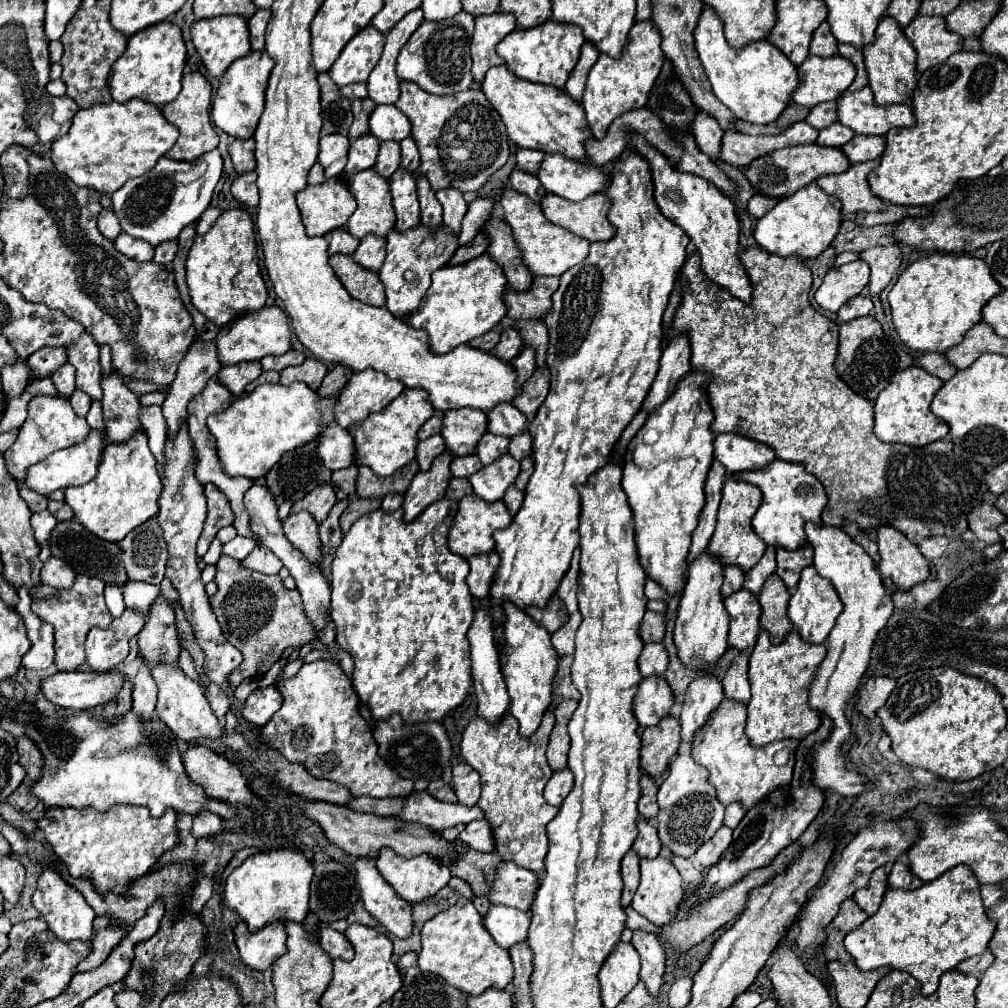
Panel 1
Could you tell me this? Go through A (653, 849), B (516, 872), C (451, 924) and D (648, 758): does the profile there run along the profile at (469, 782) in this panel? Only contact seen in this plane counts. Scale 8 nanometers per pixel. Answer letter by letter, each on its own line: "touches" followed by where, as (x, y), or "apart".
A: apart
B: apart
C: apart
D: apart

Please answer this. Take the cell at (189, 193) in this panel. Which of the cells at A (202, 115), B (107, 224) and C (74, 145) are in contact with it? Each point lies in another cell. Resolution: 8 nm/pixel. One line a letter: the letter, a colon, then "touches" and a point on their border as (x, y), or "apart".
A: touches (189, 161)
B: touches (116, 217)
C: touches (136, 177)

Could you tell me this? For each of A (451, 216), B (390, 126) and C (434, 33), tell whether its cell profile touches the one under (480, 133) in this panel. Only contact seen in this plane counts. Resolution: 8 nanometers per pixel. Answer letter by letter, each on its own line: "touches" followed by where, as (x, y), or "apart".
A: touches (451, 187)
B: touches (404, 115)
C: touches (434, 93)

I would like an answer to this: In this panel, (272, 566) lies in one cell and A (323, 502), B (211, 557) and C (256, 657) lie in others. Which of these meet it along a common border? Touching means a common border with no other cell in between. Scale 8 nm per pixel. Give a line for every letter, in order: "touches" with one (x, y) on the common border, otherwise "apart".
A: apart
B: apart
C: touches (256, 570)

